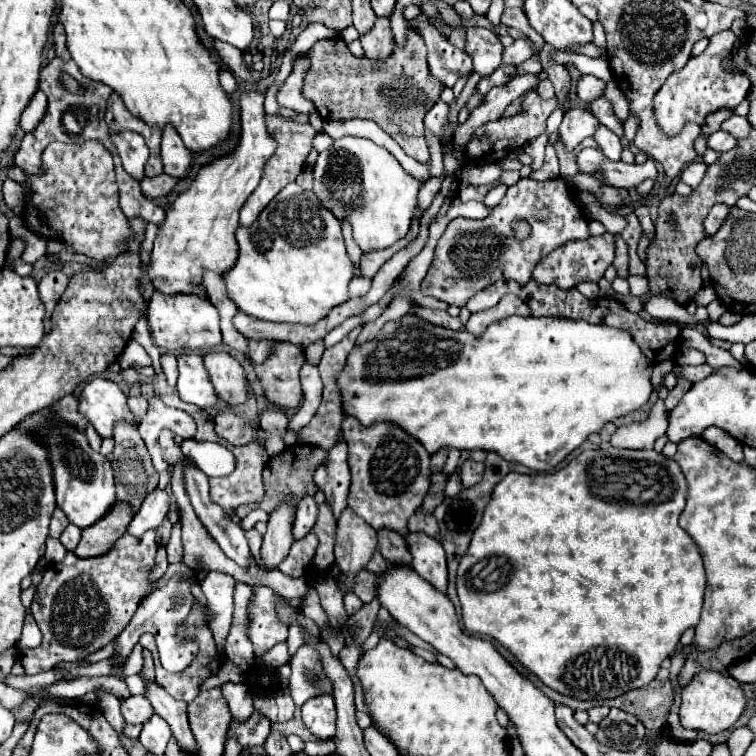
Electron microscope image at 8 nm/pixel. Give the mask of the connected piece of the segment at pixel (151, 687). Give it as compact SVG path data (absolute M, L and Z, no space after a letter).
M145 680L145 696L149 698L153 710L167 720L179 746L195 752L195 740L193 740L193 734L191 734L191 728L187 722L187 702L175 700L155 680Z

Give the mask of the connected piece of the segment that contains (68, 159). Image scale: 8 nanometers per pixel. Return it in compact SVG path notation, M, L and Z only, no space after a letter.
M93 140L81 144L51 142L43 150L41 160L43 172L27 174L27 180L21 184L25 188L25 226L47 240L61 240L75 252L97 262L123 252L123 240L131 236L131 228L119 206L113 156L107 148Z

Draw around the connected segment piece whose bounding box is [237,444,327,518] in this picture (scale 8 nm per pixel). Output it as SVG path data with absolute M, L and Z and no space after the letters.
M293 444L293 446L287 446L279 456L273 456L265 470L275 470L273 476L267 476L265 478L265 490L267 490L267 498L259 504L247 504L247 506L241 506L237 508L237 516L243 518L247 516L253 508L263 508L265 512L271 512L285 494L291 494L293 496L293 502L297 504L299 498L303 498L303 494L315 494L315 482L313 482L313 472L319 464L323 464L327 460L327 452L323 448L317 448L317 446L311 446L311 444Z

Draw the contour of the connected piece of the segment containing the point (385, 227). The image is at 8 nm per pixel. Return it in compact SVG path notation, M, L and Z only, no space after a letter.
M343 136L321 152L313 166L313 192L321 204L353 228L353 240L367 254L405 238L417 204L419 184L405 174L395 156L369 138Z

